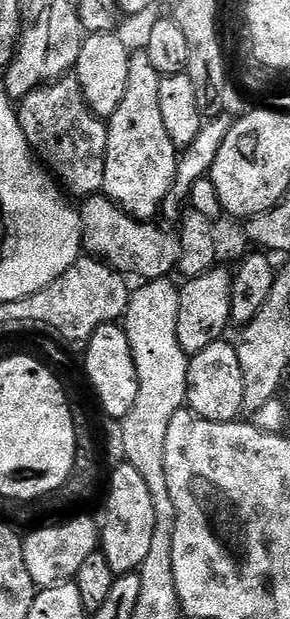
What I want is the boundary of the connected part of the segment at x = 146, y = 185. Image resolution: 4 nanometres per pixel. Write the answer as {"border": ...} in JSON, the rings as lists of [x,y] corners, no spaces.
{"border":[[[148,66],[130,67],[128,95],[142,96],[145,100],[126,98],[119,102],[119,110],[108,117],[109,137],[105,155],[105,183],[103,192],[113,203],[142,222],[149,222],[161,211],[161,203],[175,182],[179,150],[171,142],[163,126],[163,113],[159,111],[156,87],[162,76]]]}

